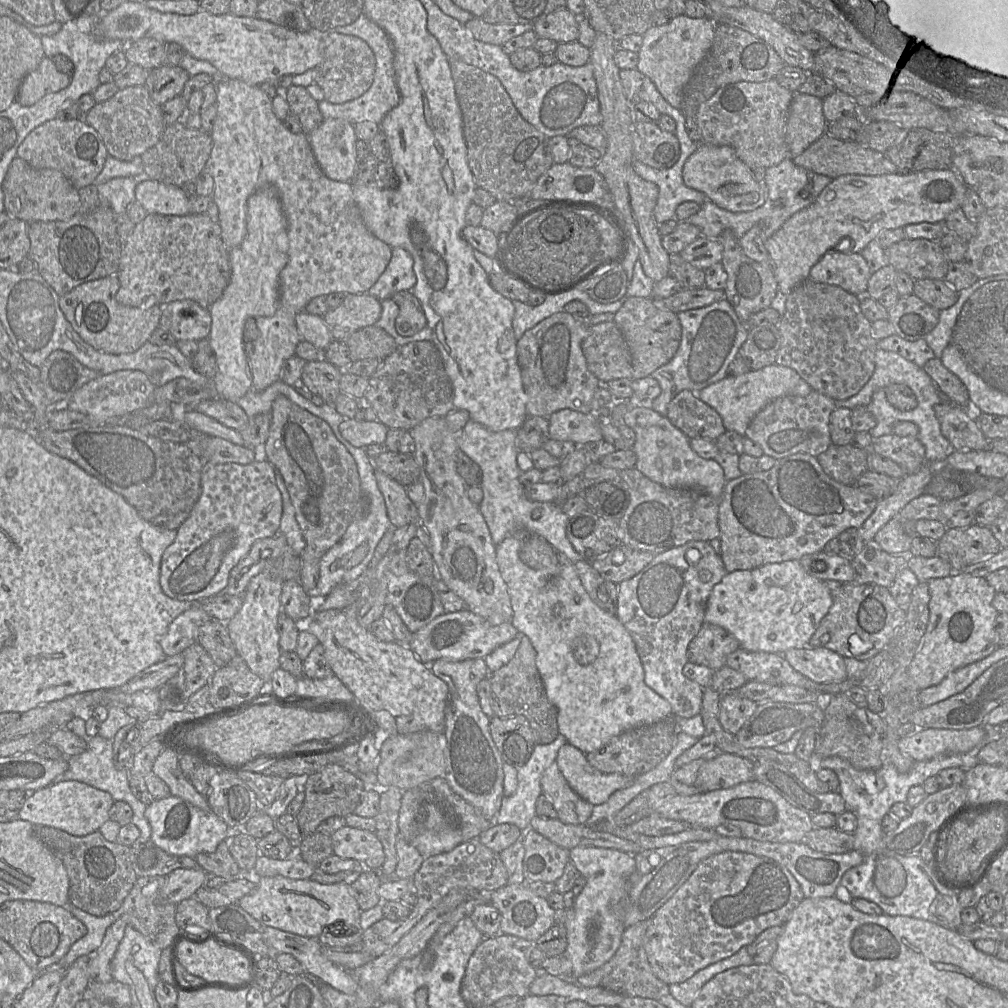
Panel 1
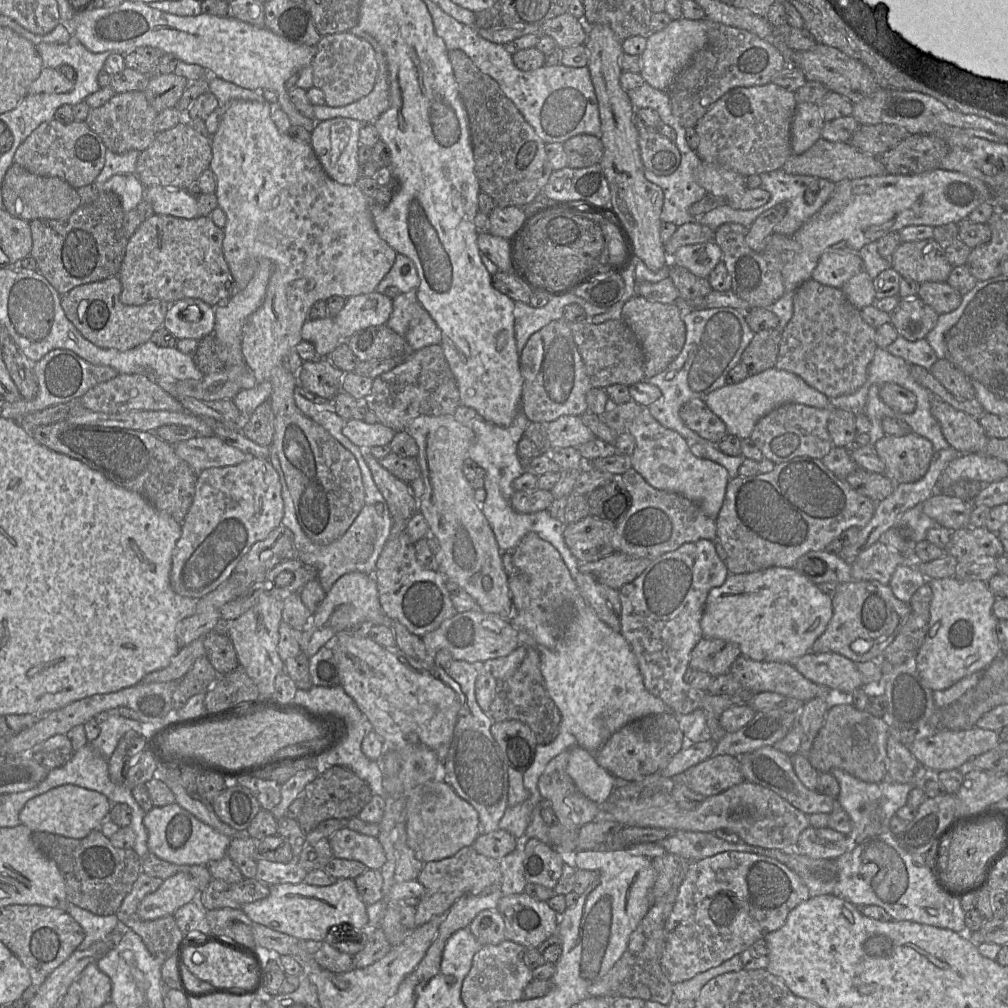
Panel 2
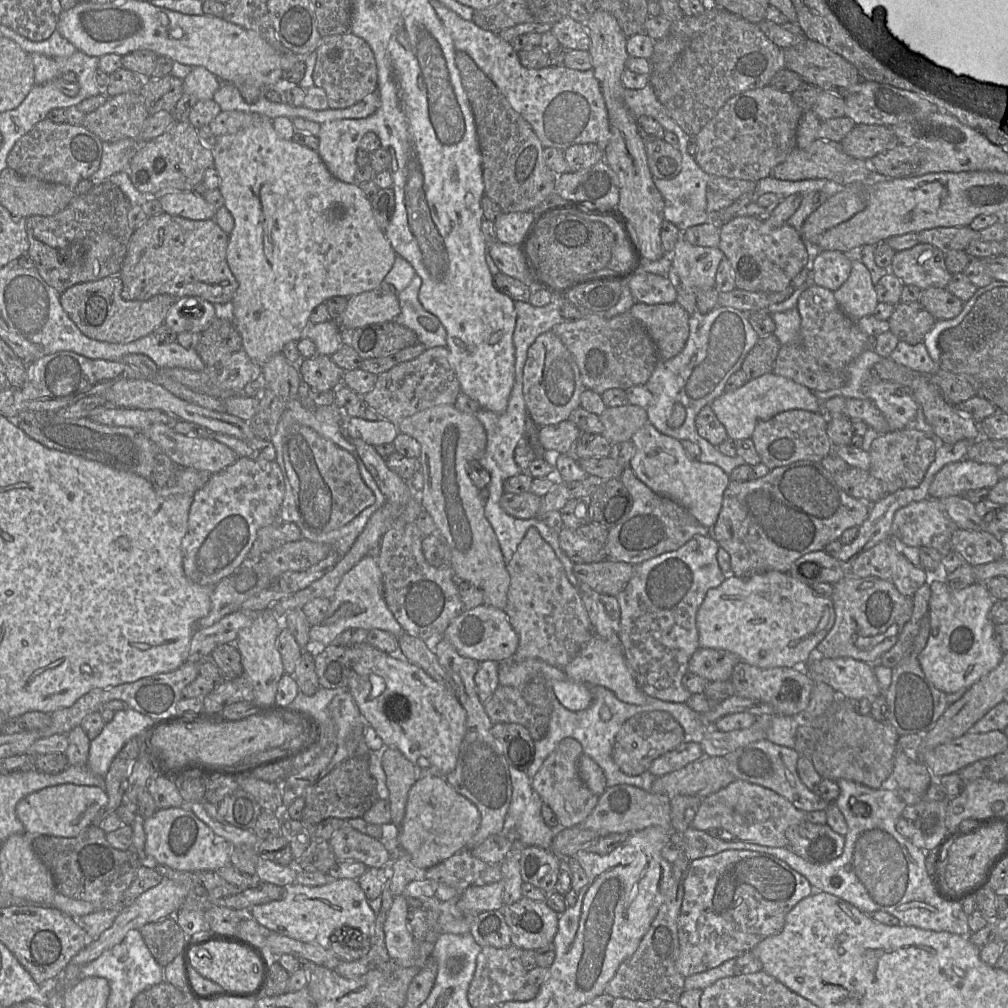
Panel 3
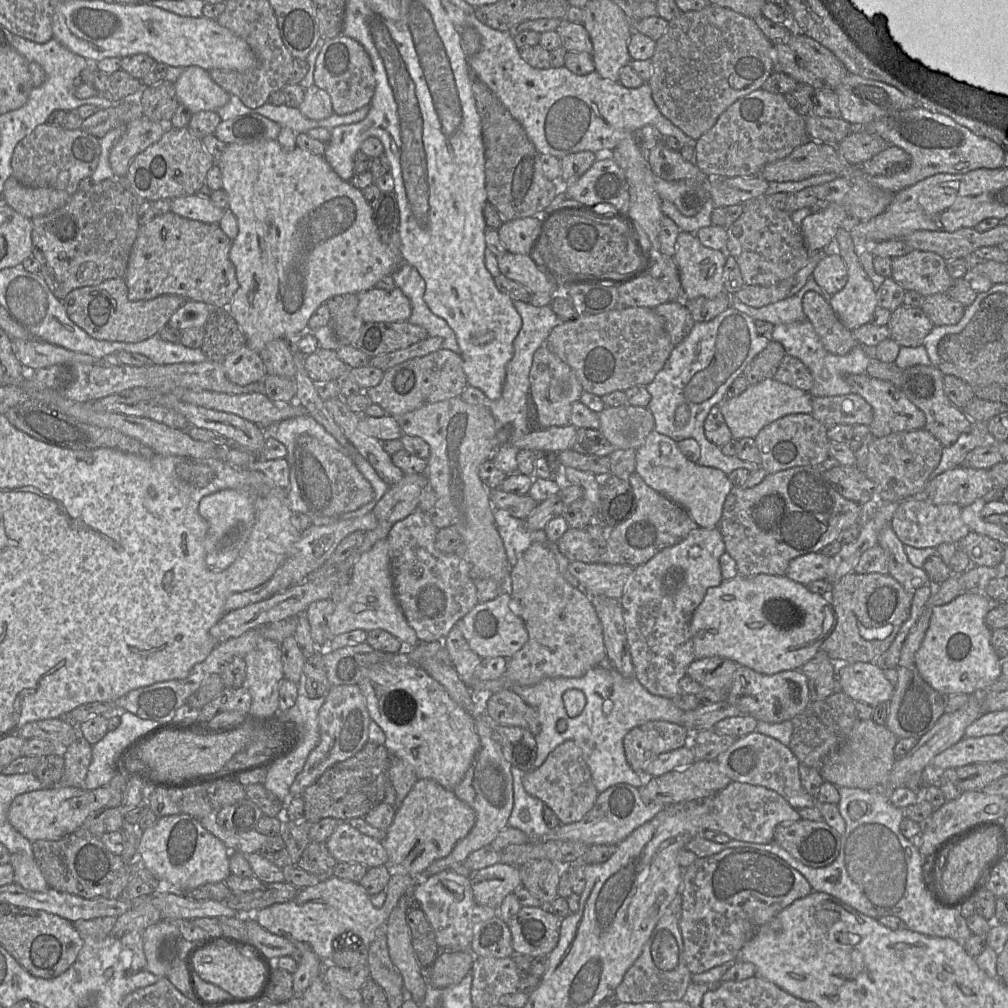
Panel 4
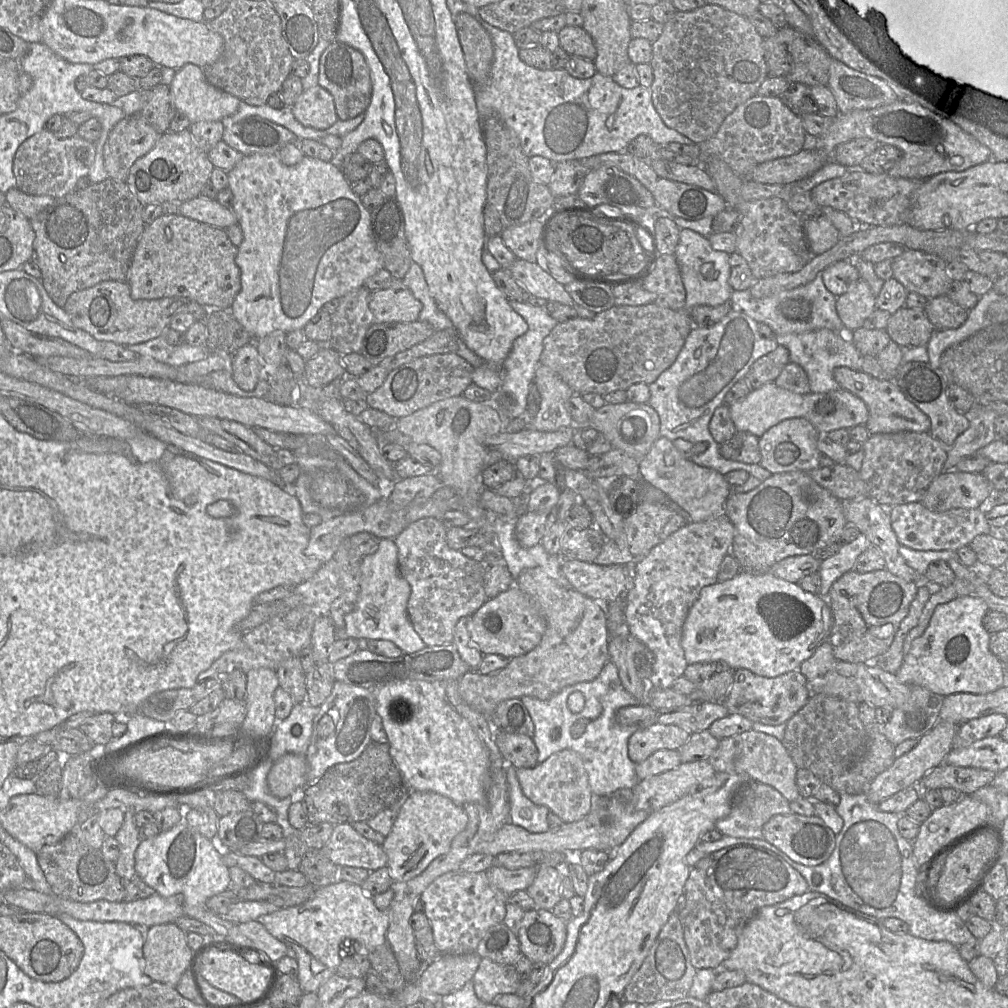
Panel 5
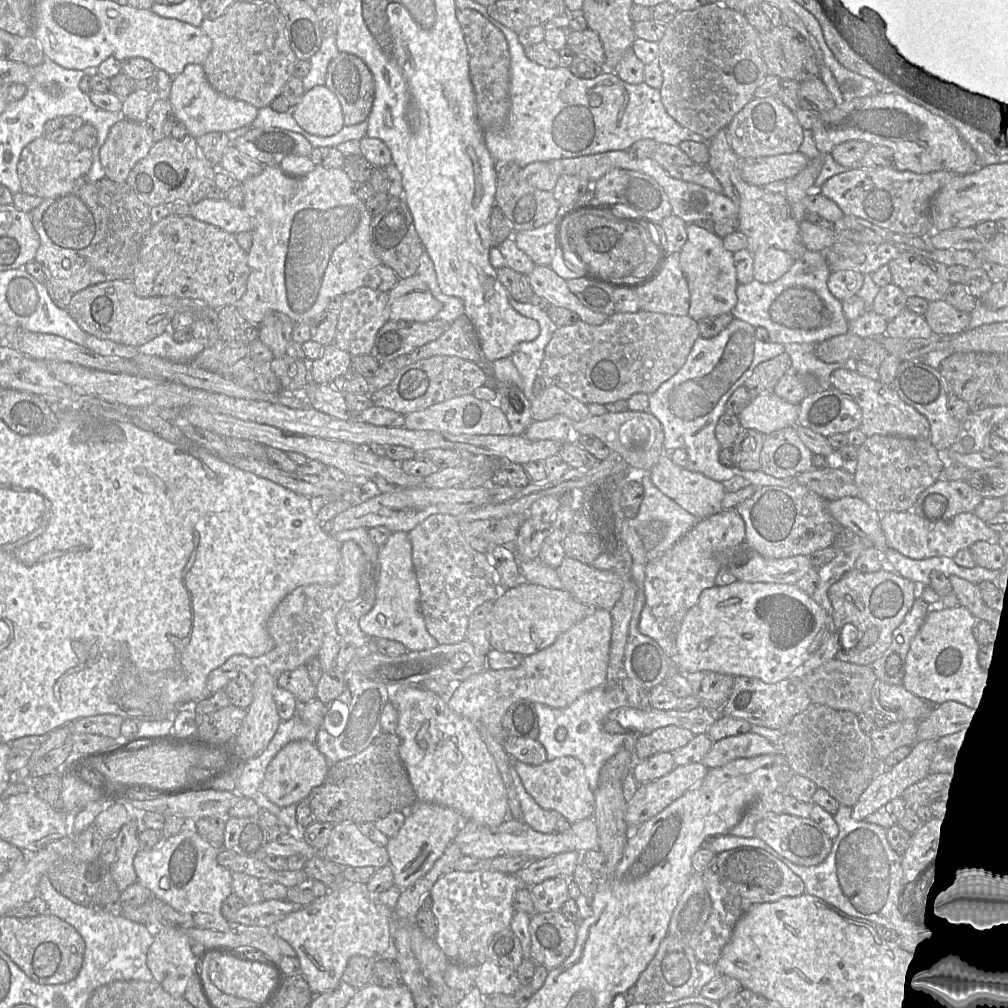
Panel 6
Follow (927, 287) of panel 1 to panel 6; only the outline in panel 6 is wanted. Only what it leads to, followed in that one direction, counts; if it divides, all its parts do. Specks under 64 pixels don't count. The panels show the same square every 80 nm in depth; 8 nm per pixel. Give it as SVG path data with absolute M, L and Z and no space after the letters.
M945 299L931 301L924 316L933 333L940 335L965 332L971 321L970 313L958 310Z

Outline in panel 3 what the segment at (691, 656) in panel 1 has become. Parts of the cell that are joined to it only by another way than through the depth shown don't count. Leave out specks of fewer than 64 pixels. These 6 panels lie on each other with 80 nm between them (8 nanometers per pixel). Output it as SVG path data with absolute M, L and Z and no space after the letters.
M698 648L689 661L689 672L708 682L725 681L731 678L734 666L740 658L727 650Z

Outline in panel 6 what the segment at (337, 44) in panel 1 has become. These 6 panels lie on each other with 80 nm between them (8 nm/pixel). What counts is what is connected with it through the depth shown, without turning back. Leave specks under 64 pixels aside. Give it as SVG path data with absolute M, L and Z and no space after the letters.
M339 52L326 72L324 84L337 97L345 126L367 120L374 98L374 79L357 56Z

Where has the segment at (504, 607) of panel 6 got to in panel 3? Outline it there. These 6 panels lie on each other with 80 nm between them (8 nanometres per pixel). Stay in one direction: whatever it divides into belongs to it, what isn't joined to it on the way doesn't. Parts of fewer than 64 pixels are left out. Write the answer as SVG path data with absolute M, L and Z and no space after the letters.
M487 604L464 610L449 624L443 633L443 639L448 640L461 656L479 662L511 659L519 646L519 636L505 610Z

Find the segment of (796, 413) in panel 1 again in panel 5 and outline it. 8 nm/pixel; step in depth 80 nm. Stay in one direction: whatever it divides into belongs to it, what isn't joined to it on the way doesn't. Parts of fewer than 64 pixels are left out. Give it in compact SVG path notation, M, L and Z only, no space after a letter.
M789 418L770 427L759 437L760 465L771 474L817 469L821 453L817 448L817 429L805 418Z

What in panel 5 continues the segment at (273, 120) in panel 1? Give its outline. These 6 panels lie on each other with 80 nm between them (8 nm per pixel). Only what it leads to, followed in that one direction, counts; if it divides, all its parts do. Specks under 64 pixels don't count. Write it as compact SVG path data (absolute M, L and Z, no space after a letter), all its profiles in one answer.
M277 154L247 155L228 171L228 187L233 193L231 209L234 211L243 232L243 241L238 247L236 255L236 264L241 271L241 289L235 297L230 311L235 319L251 334L253 339L265 337L274 331L289 333L303 329L322 309L324 304L363 287L369 277L384 268L383 255L376 248L372 238L371 212L365 208L361 198L352 191L349 180L347 180L342 170L333 163L304 155L299 163L288 166L281 162Z

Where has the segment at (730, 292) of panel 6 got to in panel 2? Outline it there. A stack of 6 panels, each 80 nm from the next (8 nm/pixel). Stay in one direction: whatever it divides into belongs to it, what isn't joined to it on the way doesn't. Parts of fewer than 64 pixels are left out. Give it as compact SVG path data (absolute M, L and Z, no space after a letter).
M711 241L681 246L670 259L695 276L707 279L722 257L720 247Z

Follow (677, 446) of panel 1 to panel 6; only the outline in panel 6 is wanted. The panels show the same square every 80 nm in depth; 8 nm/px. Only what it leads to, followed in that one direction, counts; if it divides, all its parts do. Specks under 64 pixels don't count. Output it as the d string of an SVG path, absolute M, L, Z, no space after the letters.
M664 452L649 472L653 484L663 494L674 500L698 519L710 516L720 510L720 504L726 492L722 483L702 473L690 471L685 467L673 463L669 453Z

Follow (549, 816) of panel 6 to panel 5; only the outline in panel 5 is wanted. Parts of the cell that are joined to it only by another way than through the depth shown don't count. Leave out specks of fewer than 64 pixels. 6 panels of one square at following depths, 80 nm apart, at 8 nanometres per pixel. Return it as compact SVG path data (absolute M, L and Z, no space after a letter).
M507 767L509 784L510 815L508 822L520 826L531 833L543 833L550 830L547 816L550 812L546 806L533 803L523 793L518 777L517 768Z

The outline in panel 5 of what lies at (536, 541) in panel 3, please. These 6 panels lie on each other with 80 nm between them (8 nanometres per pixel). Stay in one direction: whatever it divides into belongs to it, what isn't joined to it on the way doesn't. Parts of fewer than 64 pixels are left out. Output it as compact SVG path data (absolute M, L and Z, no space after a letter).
M540 567L523 570L514 585L529 595L537 604L546 620L546 631L537 647L524 655L511 658L503 669L488 675L471 670L458 680L458 689L463 700L487 718L503 700L520 699L523 696L547 700L566 686L592 681L609 661L606 609L600 602L576 591L566 578L563 578L563 584L556 584Z

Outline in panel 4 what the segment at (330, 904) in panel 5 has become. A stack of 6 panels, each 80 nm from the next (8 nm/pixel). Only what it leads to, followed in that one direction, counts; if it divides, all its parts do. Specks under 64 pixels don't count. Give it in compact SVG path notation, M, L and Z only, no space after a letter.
M393 873L388 885L386 886L386 900L381 908L376 908L372 905L370 896L365 889L358 882L347 881L338 877L332 876L329 879L320 881L318 884L300 889L296 897L285 903L276 903L269 907L257 910L255 913L247 913L250 918L254 918L260 926L267 931L278 936L288 939L299 952L299 961L297 970L293 975L293 991L295 995L302 995L309 987L311 982L322 974L327 965L331 965L334 954L333 940L343 937L350 933L349 940L354 941L358 939L358 945L370 947L370 944L376 936L379 928L384 926L392 912L398 905L401 897L406 893L408 888L413 888L417 883L417 877L410 874Z

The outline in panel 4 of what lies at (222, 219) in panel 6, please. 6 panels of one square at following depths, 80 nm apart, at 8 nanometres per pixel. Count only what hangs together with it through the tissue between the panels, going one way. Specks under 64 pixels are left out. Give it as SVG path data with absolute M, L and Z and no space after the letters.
M193 194L171 200L171 212L204 223L219 224L225 209L216 206L209 197Z

